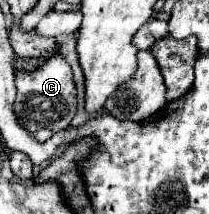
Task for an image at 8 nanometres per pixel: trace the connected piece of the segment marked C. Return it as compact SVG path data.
M52 55L50 61L40 65L34 73L18 73L16 77L16 113L24 129L36 133L40 129L62 131L70 127L76 115L76 87L72 81L72 69L60 55Z

